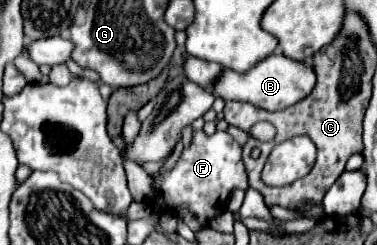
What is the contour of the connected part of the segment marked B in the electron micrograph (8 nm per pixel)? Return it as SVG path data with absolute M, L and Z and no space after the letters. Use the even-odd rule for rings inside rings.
M272 53L266 59L262 59L260 63L256 63L252 69L248 69L246 73L236 73L236 71L224 69L216 77L216 81L208 87L208 91L214 97L220 97L224 101L244 101L244 103L252 103L266 111L280 111L280 109L286 109L292 103L298 103L300 99L304 99L304 95L308 95L308 91L312 91L312 87L314 87L314 75L312 75L312 67L308 67L308 63L292 61L280 53Z

